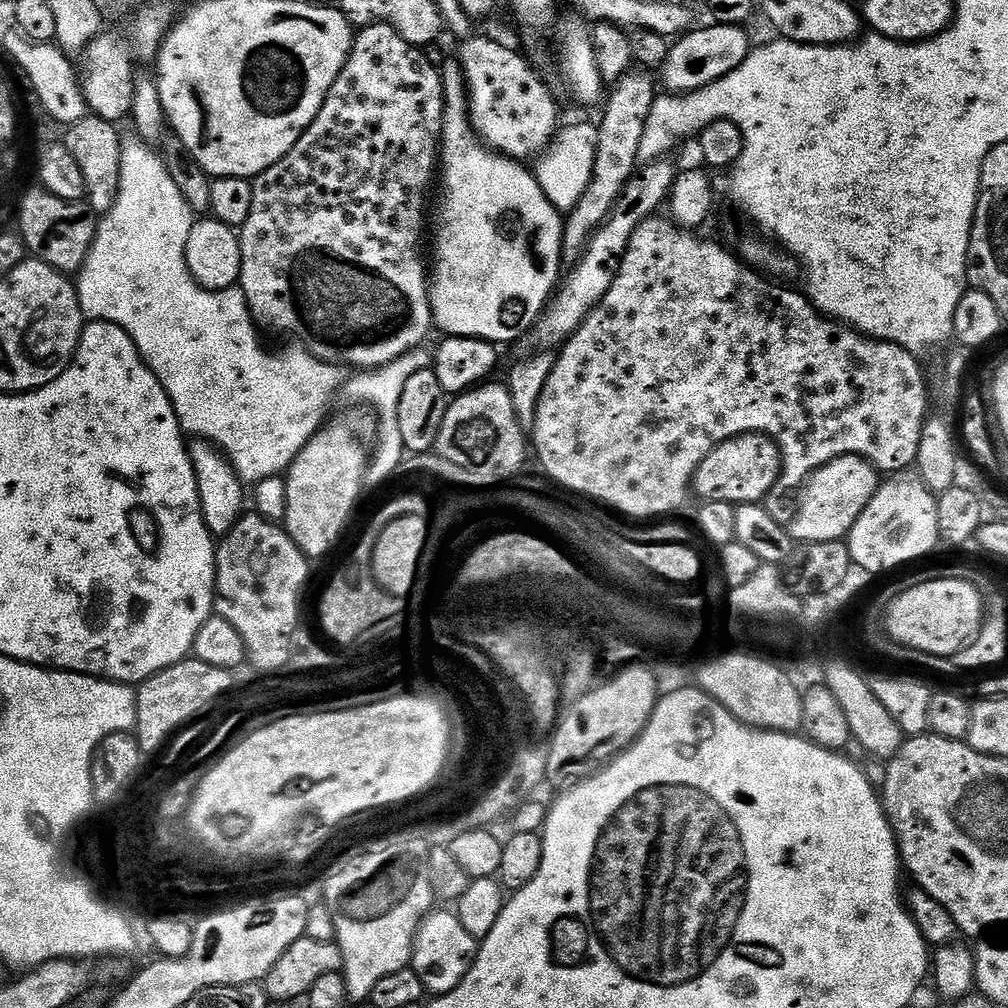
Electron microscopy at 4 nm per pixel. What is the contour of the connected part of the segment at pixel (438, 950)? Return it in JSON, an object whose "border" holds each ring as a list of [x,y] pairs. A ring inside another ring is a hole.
{"border":[[[433,911],[420,926],[416,934],[416,947],[412,949],[411,971],[418,974],[424,984],[425,993],[433,997],[446,996],[455,991],[466,978],[476,960],[478,942],[462,926],[459,915],[455,911]]]}

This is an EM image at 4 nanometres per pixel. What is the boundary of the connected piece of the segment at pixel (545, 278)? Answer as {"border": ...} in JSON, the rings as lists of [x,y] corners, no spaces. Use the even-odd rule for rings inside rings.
{"border":[[[459,63],[443,65],[442,79],[444,81],[444,134],[442,137],[442,180],[444,176],[444,197],[440,200],[440,213],[436,216],[436,265],[430,268],[430,295],[432,297],[432,318],[437,329],[441,328],[448,336],[477,336],[488,340],[491,344],[505,346],[529,335],[537,327],[544,309],[553,299],[554,293],[561,287],[560,264],[565,263],[564,241],[566,239],[566,224],[561,213],[546,198],[542,186],[536,181],[531,171],[527,172],[523,163],[509,160],[499,152],[489,150],[482,143],[476,131],[472,129],[472,121],[468,115],[468,94],[464,82],[464,73],[460,71]]]}

